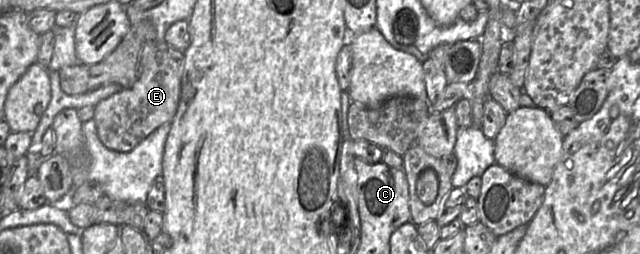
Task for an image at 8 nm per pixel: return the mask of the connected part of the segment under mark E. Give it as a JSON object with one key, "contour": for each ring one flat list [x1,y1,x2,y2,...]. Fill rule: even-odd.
{"contour":[[155,40,145,46,138,80,95,106,97,133,105,147,117,152,130,152,162,124,172,122,181,97,184,63,184,53,167,42,156,43]]}

